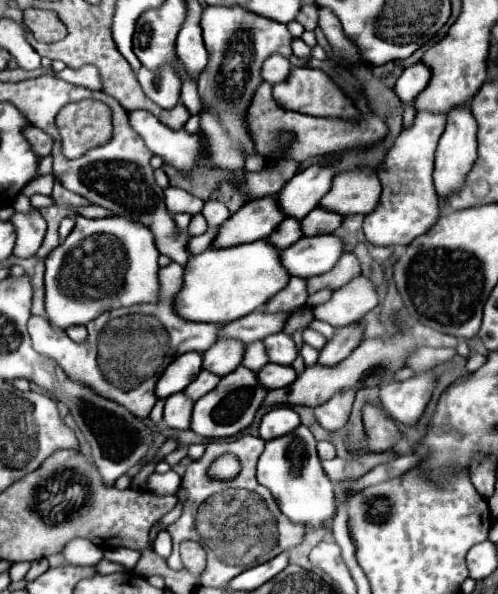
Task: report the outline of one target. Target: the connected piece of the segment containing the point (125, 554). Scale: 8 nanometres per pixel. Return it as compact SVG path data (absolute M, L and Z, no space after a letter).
M107 549L105 559L111 563L119 563L125 571L131 571L139 559L139 553L131 549Z

